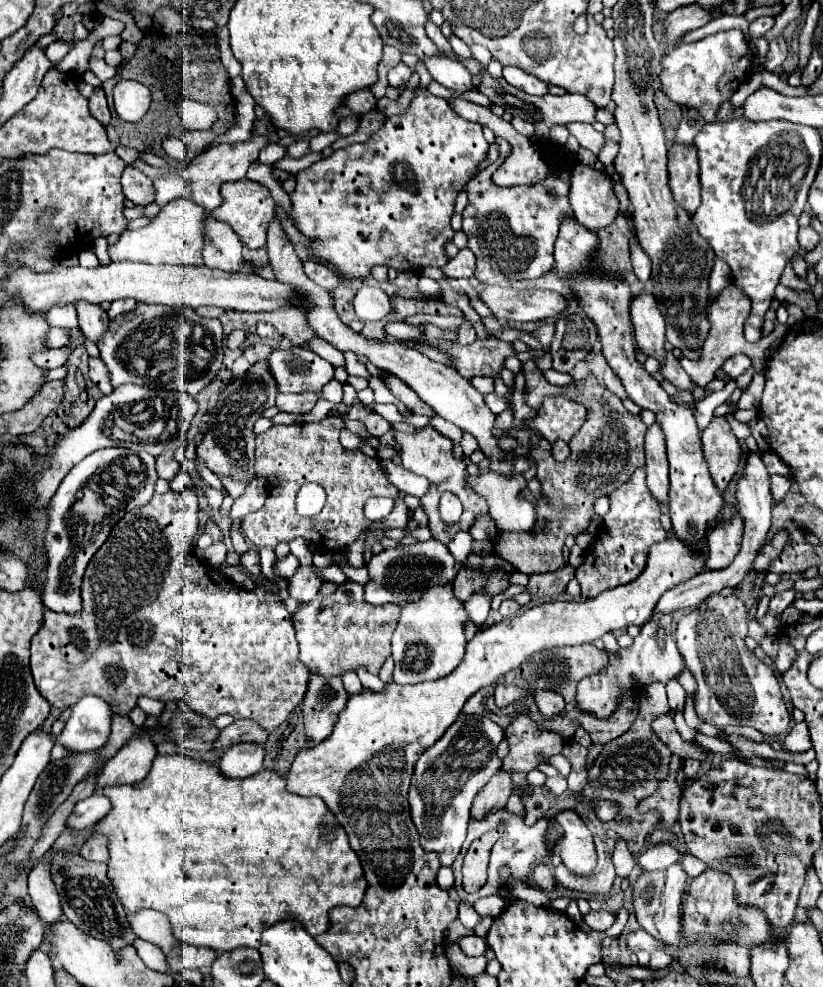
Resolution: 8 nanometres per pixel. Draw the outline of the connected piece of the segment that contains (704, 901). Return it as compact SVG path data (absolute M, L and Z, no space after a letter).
M704 871L702 875L698 875L692 881L692 889L690 889L688 901L684 905L682 925L684 925L684 931L690 939L698 939L698 935L714 937L718 941L730 939L730 943L744 945L746 949L752 949L754 945L766 945L766 947L772 945L770 937L766 939L768 923L766 923L764 915L760 915L760 911L756 911L756 909L744 909L742 911L734 901L732 879L726 877L724 873L718 873L718 871Z

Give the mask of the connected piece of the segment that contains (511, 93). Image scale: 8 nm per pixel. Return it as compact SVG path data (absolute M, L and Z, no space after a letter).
M484 71L482 73L482 87L480 87L480 91L492 101L492 103L496 103L496 105L502 105L508 113L512 113L514 117L520 117L520 119L524 119L524 121L530 121L530 123L534 123L534 127L536 127L536 135L534 137L548 137L548 133L550 133L550 129L554 127L554 125L562 125L562 127L566 127L568 123L594 123L596 121L596 111L598 111L598 107L588 99L588 97L584 97L584 95L578 95L578 93L566 93L566 95L544 95L544 97L534 97L534 95L528 95L528 93L524 93L524 91L520 91L520 89L516 89L516 87L512 87L512 85L508 85L504 79L502 81L494 81L490 75L488 75L488 71Z

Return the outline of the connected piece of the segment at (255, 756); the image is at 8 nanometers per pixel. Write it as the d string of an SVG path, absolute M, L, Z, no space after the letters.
M256 743L232 745L218 761L218 769L228 779L246 779L262 769L264 749Z

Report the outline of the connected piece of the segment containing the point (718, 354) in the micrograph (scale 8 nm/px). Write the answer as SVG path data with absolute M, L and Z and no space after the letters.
M728 285L728 287L708 305L708 319L710 319L712 327L710 327L710 333L708 333L708 337L706 337L706 341L704 341L702 357L700 357L698 361L684 361L684 359L680 359L682 369L692 377L694 383L698 383L698 385L708 385L708 383L716 377L718 367L720 367L730 355L736 355L736 353L746 353L746 355L752 359L752 365L754 365L756 371L764 369L764 357L762 357L764 349L776 340L783 339L788 331L790 331L790 327L787 324L779 323L776 319L775 311L770 310L766 313L765 322L768 318L773 320L773 331L767 337L764 336L758 343L746 343L744 333L742 333L742 327L744 327L744 321L746 321L748 313L750 313L750 301L748 301L748 297L746 297L744 293L740 293L740 289L736 289L734 285Z

